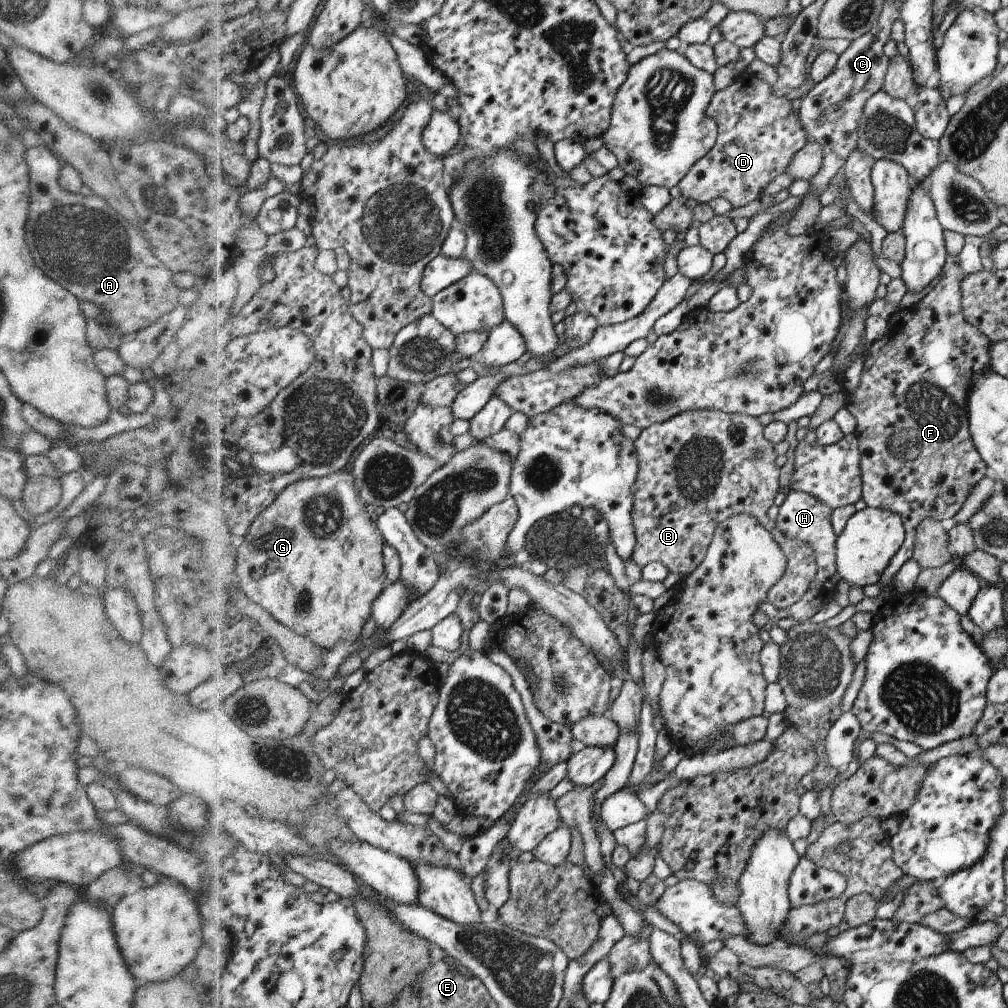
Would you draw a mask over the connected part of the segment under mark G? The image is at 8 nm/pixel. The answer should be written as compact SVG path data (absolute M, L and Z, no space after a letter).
M342 470L326 477L303 479L293 483L279 497L279 500L276 500L276 503L255 521L248 536L236 543L230 574L235 579L240 594L248 601L254 601L261 605L270 614L270 619L277 620L295 632L309 637L316 645L320 645L324 649L334 649L343 639L360 639L368 620L373 618L376 600L384 593L388 582L390 582L385 560L387 544L386 537L379 528L378 522L374 522L374 518L371 516L371 507L364 501L359 486L356 485L356 476L353 472Z

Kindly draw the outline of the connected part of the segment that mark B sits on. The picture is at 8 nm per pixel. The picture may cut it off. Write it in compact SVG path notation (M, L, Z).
M703 409L694 411L685 411L680 415L674 416L671 420L664 422L663 424L656 424L652 427L646 428L640 433L640 436L635 440L635 448L638 450L639 460L639 475L634 487L634 526L636 544L631 560L640 568L647 567L649 563L660 562L666 566L669 574L674 575L690 575L703 561L705 560L708 552L708 548L714 540L714 533L716 528L720 527L724 521L730 519L733 515L748 514L755 518L761 526L764 526L768 532L771 532L771 536L774 541L780 546L783 554L788 552L788 576L781 577L778 582L773 584L768 590L766 598L768 603L774 605L779 609L788 609L793 606L802 596L808 591L810 582L816 578L817 562L815 553L812 548L805 544L804 541L798 539L788 538L784 536L782 531L776 528L776 521L770 520L769 516L766 516L768 508L774 504L774 498L776 498L776 492L778 492L778 474L780 470L774 466L774 458L776 454L772 452L772 444L767 440L766 436L762 436L762 430L765 430L763 424L756 417L749 416L743 413L724 413L715 409Z

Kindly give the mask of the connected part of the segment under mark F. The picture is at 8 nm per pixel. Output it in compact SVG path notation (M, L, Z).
M947 256L947 263L943 269L942 279L938 285L925 297L922 298L918 304L909 309L902 309L896 312L889 318L889 332L882 338L882 348L880 342L874 342L870 349L864 356L864 369L861 375L860 386L854 393L850 394L850 402L846 409L855 417L857 421L857 428L854 433L855 438L859 443L860 454L860 473L861 473L861 499L866 503L866 507L882 508L898 513L903 517L903 526L906 528L906 540L900 548L899 552L892 558L890 565L884 570L882 577L878 583L881 583L880 596L884 598L885 592L891 590L893 577L898 573L898 570L909 560L913 559L912 543L915 540L916 530L924 519L932 518L936 521L946 522L951 520L963 508L965 501L971 494L972 490L985 478L989 471L987 464L979 452L976 452L976 445L972 441L970 432L970 410L967 404L970 399L971 386L976 380L990 370L990 358L988 358L988 348L990 342L988 338L979 332L978 328L970 324L963 316L962 306L962 283L966 276L958 265L958 258L956 256Z

